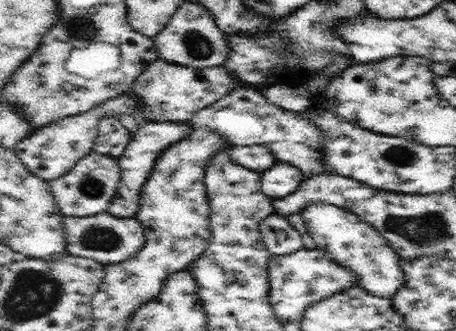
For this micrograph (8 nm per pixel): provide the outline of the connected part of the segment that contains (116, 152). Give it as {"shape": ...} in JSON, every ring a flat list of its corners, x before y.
{"shape":[[110,116,102,120,100,138,96,142,96,151,117,158,122,157,131,144,134,132,127,128,120,117]]}

